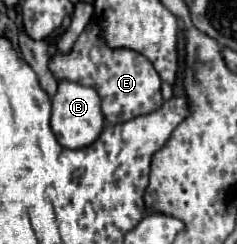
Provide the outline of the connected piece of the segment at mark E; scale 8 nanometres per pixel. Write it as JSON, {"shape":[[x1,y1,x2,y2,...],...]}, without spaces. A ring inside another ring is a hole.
{"shape":[[89,24,83,30,83,34,75,42,71,54,67,54,67,56,55,54,51,58,51,72,55,74,55,78,65,78,65,80,95,88,97,94,101,96,101,110,103,110,107,124,127,122,137,116,145,116,149,112,155,112,163,106,162,80,155,72,153,64,145,56,141,56,133,50,107,48,105,42,101,42,101,38,99,38,97,24]]}

